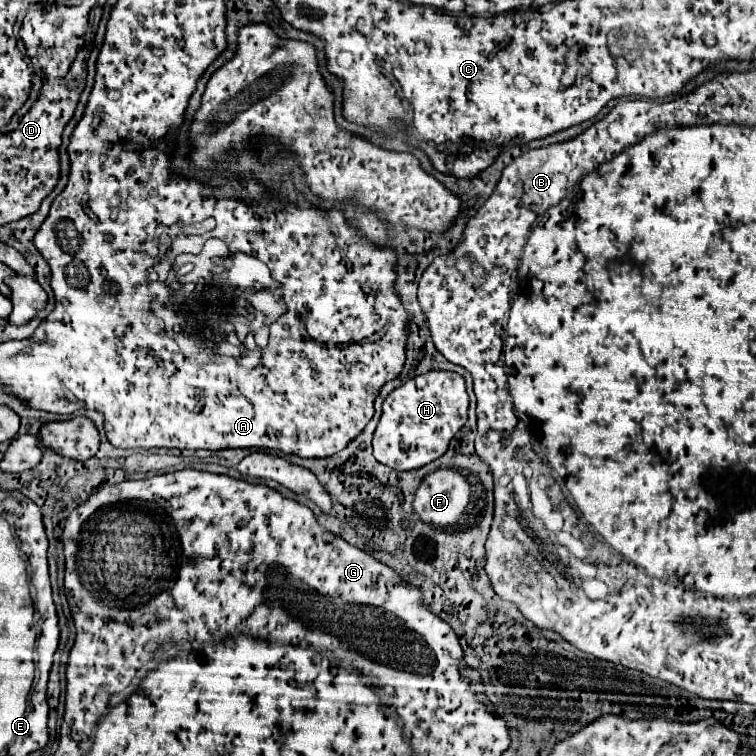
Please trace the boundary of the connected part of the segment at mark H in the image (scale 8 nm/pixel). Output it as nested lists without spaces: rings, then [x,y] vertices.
[[[427,371],[393,389],[383,401],[383,415],[373,435],[373,455],[395,471],[419,469],[439,459],[453,435],[467,421],[469,395],[461,375],[451,371]]]

